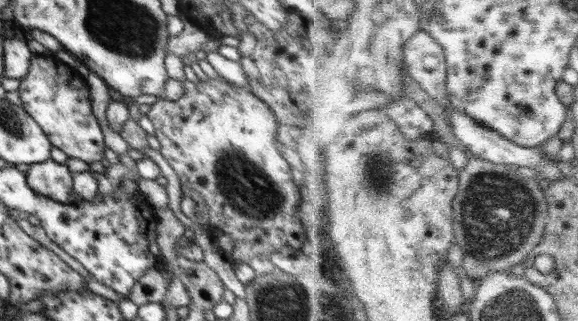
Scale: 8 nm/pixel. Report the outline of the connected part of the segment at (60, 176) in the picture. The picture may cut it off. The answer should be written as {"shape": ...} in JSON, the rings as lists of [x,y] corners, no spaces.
{"shape":[[[49,158],[41,163],[30,164],[26,172],[26,183],[36,194],[50,196],[59,203],[77,205],[78,202],[71,202],[69,198],[69,194],[75,191],[72,173],[66,164],[59,164]]]}

